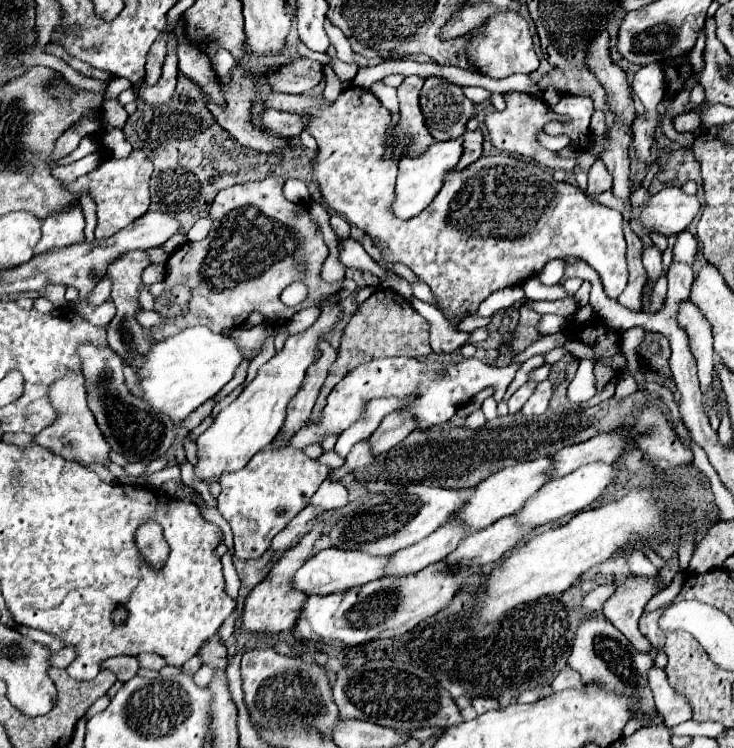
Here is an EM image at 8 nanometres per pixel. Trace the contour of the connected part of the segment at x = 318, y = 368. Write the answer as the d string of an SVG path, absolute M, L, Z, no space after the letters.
M322 342L320 344L320 356L308 368L306 378L304 378L298 394L288 404L286 420L284 420L284 426L282 426L284 438L292 436L310 418L312 408L314 408L314 400L318 398L318 392L320 392L320 388L322 388L322 384L328 376L328 370L330 370L330 366L334 364L336 358L338 358L338 352L328 342Z

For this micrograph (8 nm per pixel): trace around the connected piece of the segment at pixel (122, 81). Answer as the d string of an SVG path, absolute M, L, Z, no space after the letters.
M115 77L108 83L104 97L105 101L117 98L122 91L132 87L131 82L122 77Z

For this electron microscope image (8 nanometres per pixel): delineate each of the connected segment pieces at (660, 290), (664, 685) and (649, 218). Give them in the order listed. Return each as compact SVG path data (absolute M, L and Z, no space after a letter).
M663 275L656 282L652 291L652 302L650 308L651 313L656 313L662 308L665 301L667 289L668 289L667 276Z
M652 666L648 670L648 686L654 694L656 710L664 716L666 726L676 726L676 724L682 724L690 718L690 706L686 704L686 698L678 696L670 688L664 668Z
M666 186L656 196L650 196L642 210L642 224L646 230L656 230L666 236L686 230L700 210L698 196L686 194L678 186Z

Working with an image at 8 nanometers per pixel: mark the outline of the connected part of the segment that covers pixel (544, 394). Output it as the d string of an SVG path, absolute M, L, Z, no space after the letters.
M544 380L538 384L536 392L530 396L530 400L524 404L522 408L522 414L544 414L548 404L550 404L550 398L552 398L552 382L550 380Z

